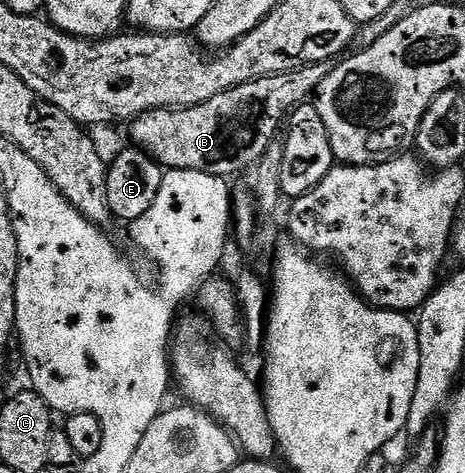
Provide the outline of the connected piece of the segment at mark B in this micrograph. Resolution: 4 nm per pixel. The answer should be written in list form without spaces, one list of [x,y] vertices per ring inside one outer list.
[[[321,61],[315,65],[305,65],[293,73],[281,73],[271,77],[261,77],[243,85],[232,87],[208,103],[187,105],[185,109],[153,109],[142,113],[129,122],[130,137],[135,146],[157,161],[163,170],[168,169],[202,169],[217,177],[233,178],[233,173],[241,169],[257,166],[258,160],[268,151],[268,147],[279,136],[278,128],[283,128],[288,114],[295,107],[303,104],[309,95],[317,94],[320,83],[329,75],[331,62]]]

